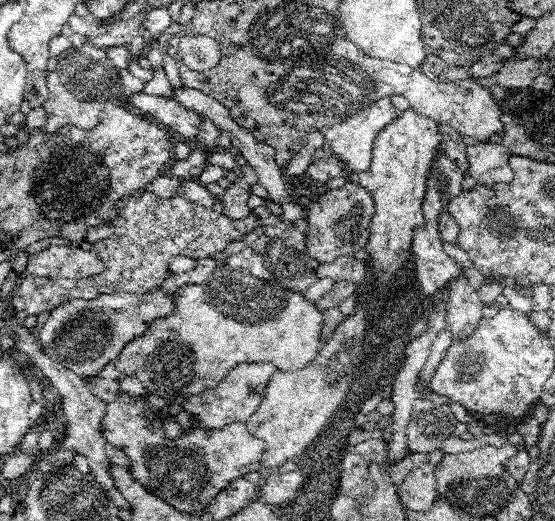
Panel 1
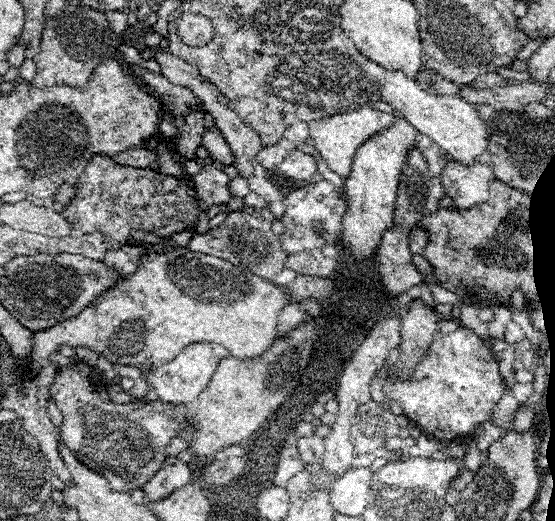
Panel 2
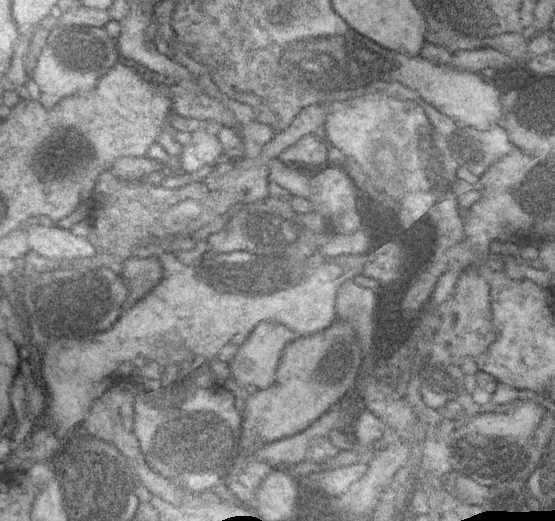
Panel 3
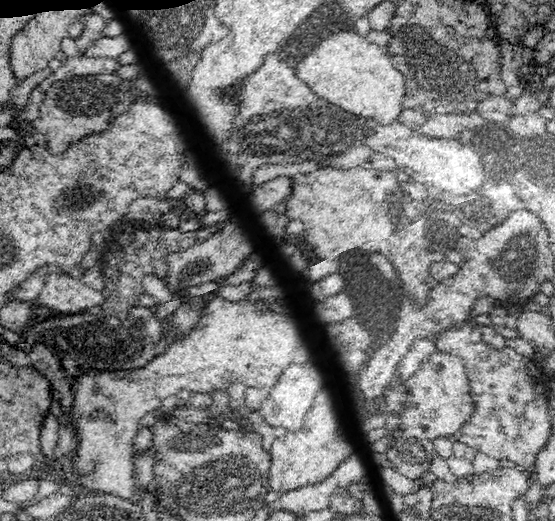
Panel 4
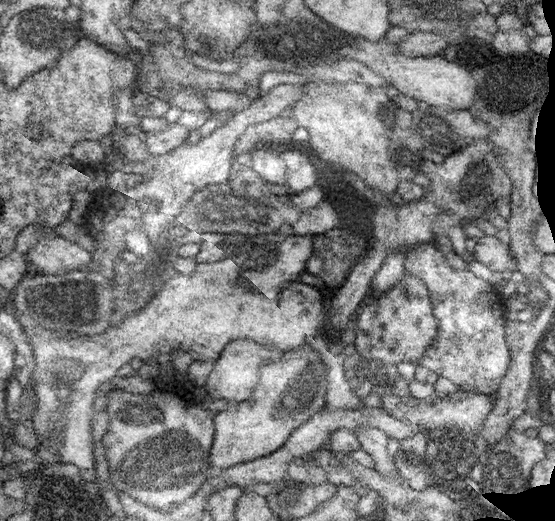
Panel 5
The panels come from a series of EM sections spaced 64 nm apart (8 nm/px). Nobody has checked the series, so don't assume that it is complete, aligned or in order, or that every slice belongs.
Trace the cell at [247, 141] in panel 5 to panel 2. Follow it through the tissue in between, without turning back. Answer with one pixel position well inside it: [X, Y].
[297, 166]

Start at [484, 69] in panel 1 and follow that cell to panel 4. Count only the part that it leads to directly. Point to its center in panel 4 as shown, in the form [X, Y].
[497, 109]

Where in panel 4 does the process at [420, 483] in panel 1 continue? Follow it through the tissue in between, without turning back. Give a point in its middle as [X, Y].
[414, 520]

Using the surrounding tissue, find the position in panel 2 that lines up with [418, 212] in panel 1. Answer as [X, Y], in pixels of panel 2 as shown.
[389, 220]

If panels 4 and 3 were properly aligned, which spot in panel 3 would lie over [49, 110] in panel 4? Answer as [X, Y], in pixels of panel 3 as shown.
[47, 59]

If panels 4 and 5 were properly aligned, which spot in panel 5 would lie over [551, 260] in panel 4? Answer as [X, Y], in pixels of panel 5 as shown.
[509, 185]

